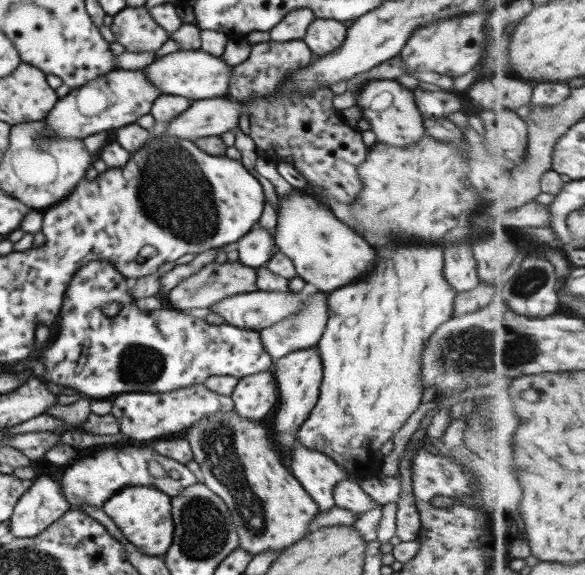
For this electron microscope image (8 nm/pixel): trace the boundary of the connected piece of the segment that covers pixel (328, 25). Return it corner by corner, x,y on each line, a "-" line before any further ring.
315,19
307,28
303,40
316,57
327,56
343,44
347,30
343,21

